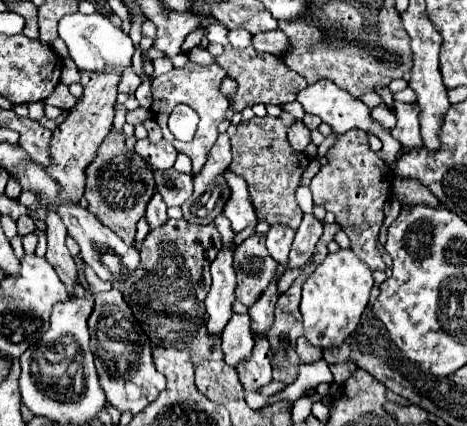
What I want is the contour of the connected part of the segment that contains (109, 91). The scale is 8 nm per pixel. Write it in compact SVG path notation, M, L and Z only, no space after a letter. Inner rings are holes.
M85 72L81 74L81 84L83 84L83 96L79 102L67 110L67 118L53 130L53 144L51 144L51 154L53 154L53 166L47 168L47 172L63 186L65 196L71 200L79 200L83 190L85 190L85 168L93 162L97 156L97 148L105 140L105 136L111 130L113 124L113 104L117 100L117 84L119 84L121 72L109 72L109 74L91 74Z

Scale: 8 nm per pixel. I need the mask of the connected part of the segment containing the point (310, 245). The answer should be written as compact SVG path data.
M303 214L301 226L295 232L293 248L289 252L289 268L303 266L309 262L321 234L323 234L323 224L313 214Z

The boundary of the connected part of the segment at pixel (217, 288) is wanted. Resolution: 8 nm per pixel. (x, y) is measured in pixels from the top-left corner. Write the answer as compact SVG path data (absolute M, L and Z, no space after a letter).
M221 248L211 264L213 284L205 298L205 308L209 314L207 332L209 336L219 336L233 316L235 302L235 270L233 270L233 248Z

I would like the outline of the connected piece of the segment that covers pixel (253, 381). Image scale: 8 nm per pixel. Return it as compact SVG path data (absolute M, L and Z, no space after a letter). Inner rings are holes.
M265 338L255 340L255 348L253 348L253 356L247 358L243 364L237 366L239 372L239 380L243 384L245 390L253 390L259 392L259 388L267 386L269 382L273 382L273 366L271 366L271 348L269 342Z

